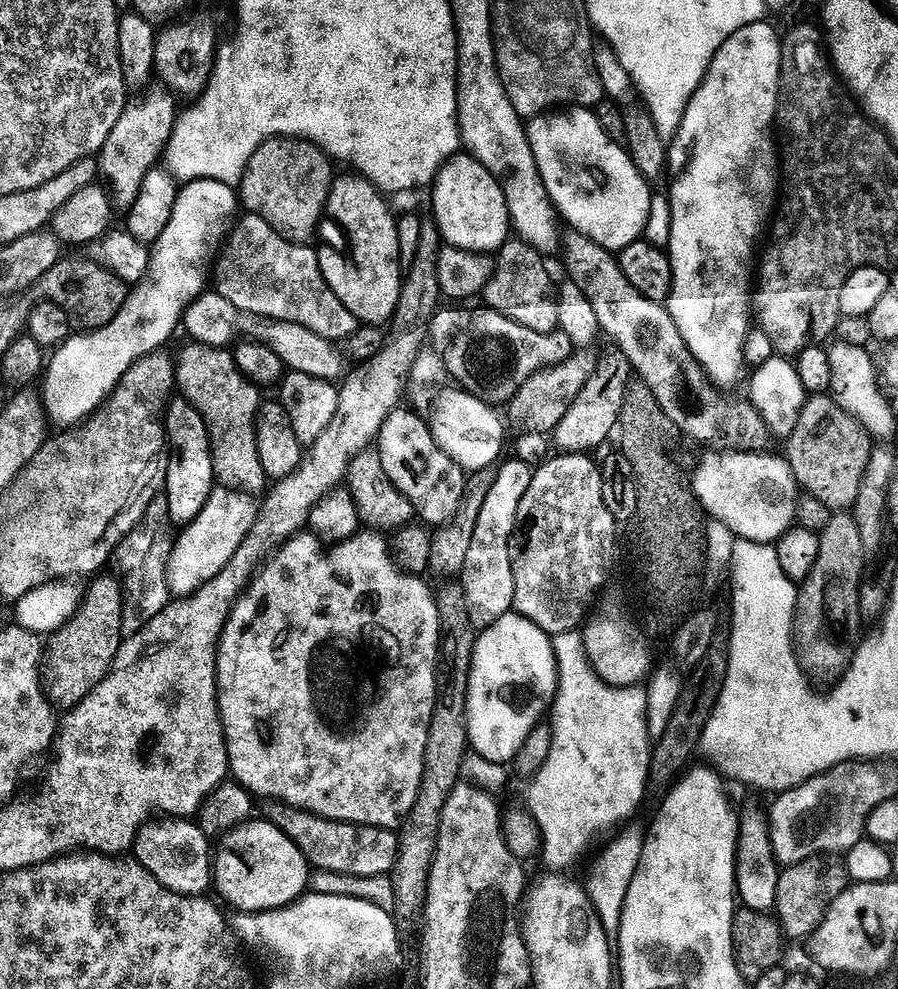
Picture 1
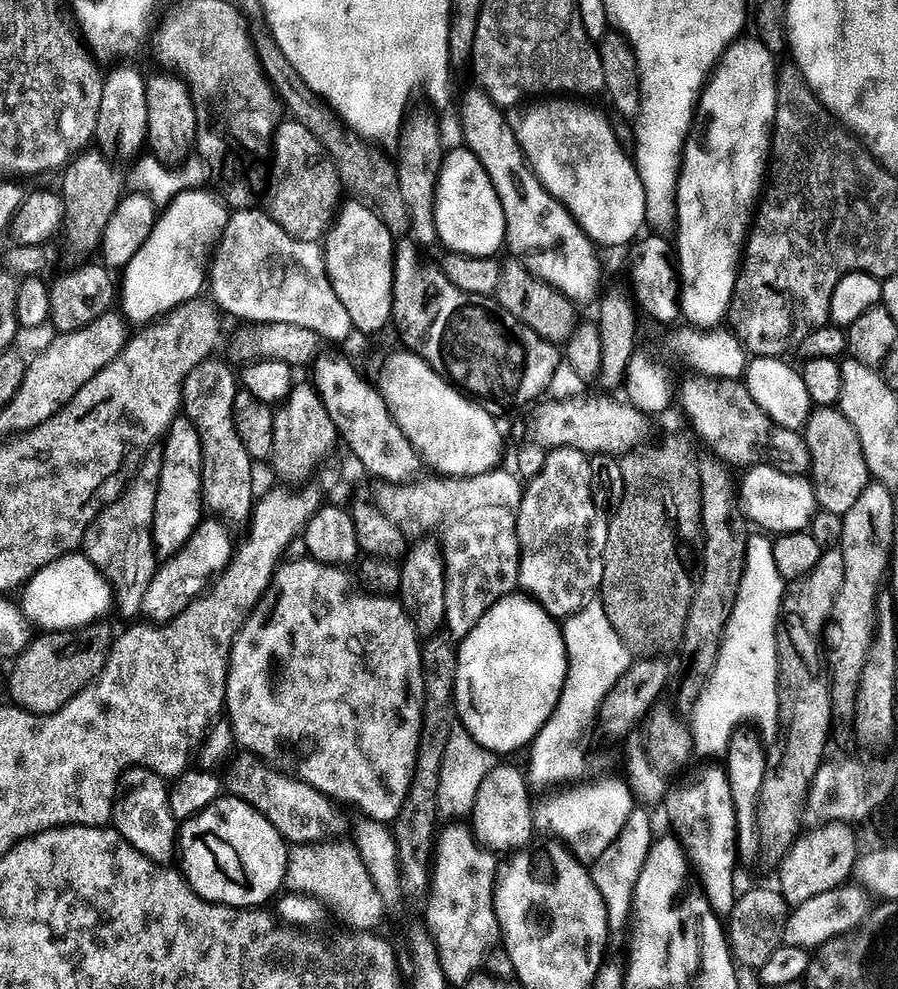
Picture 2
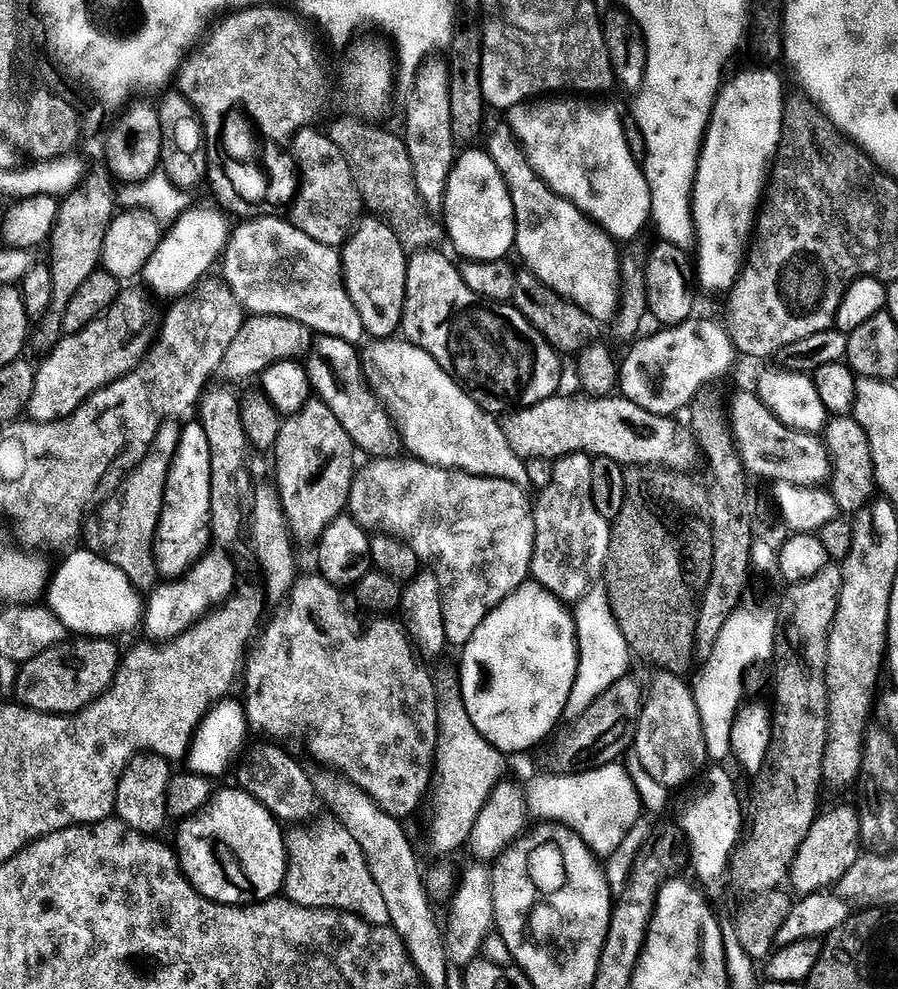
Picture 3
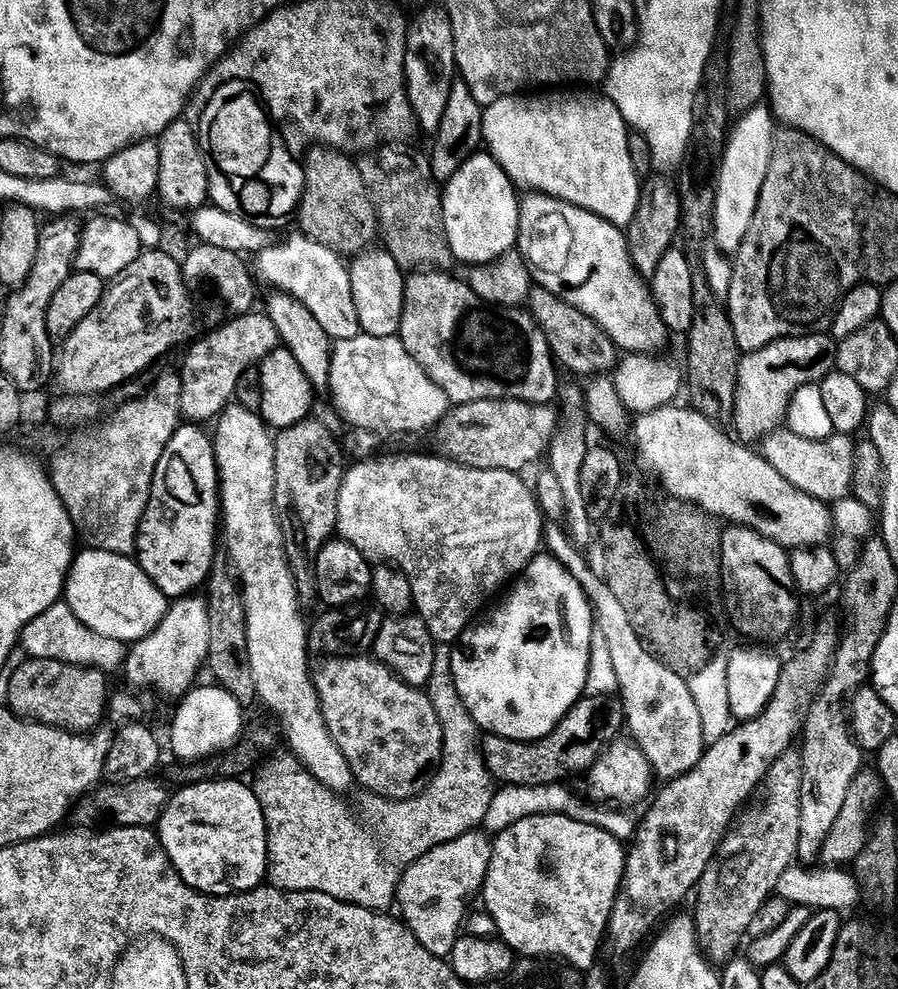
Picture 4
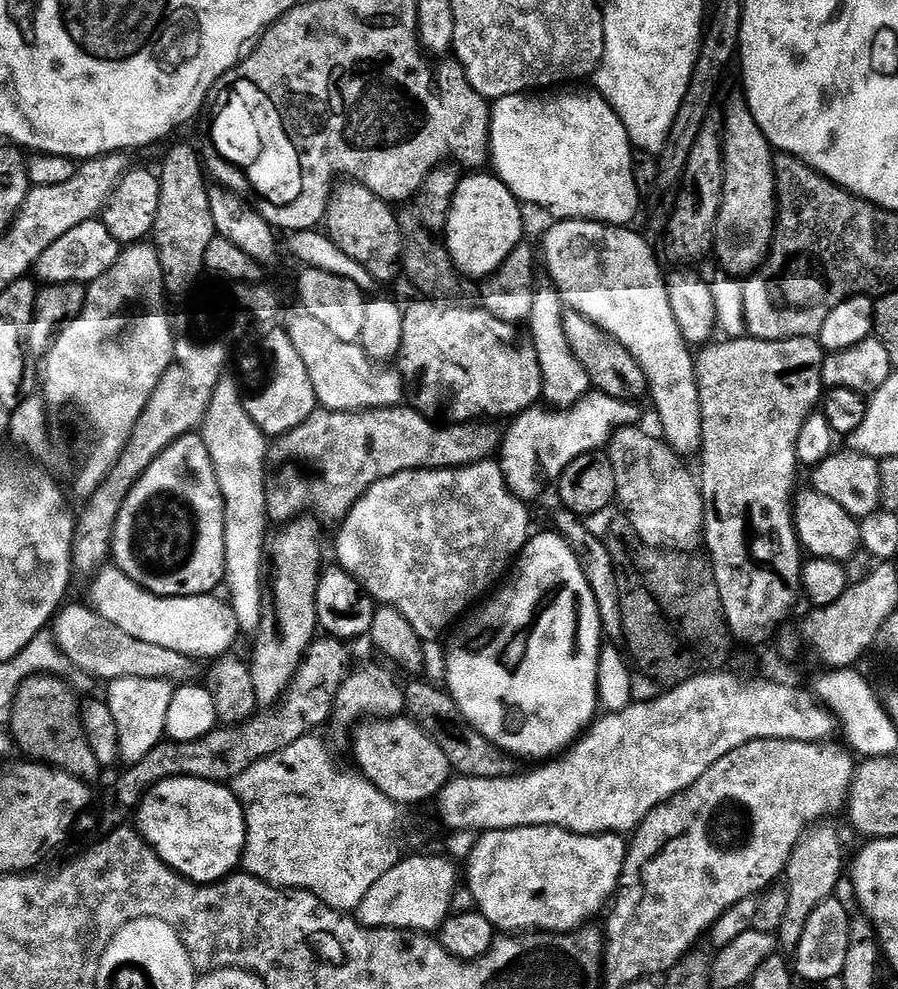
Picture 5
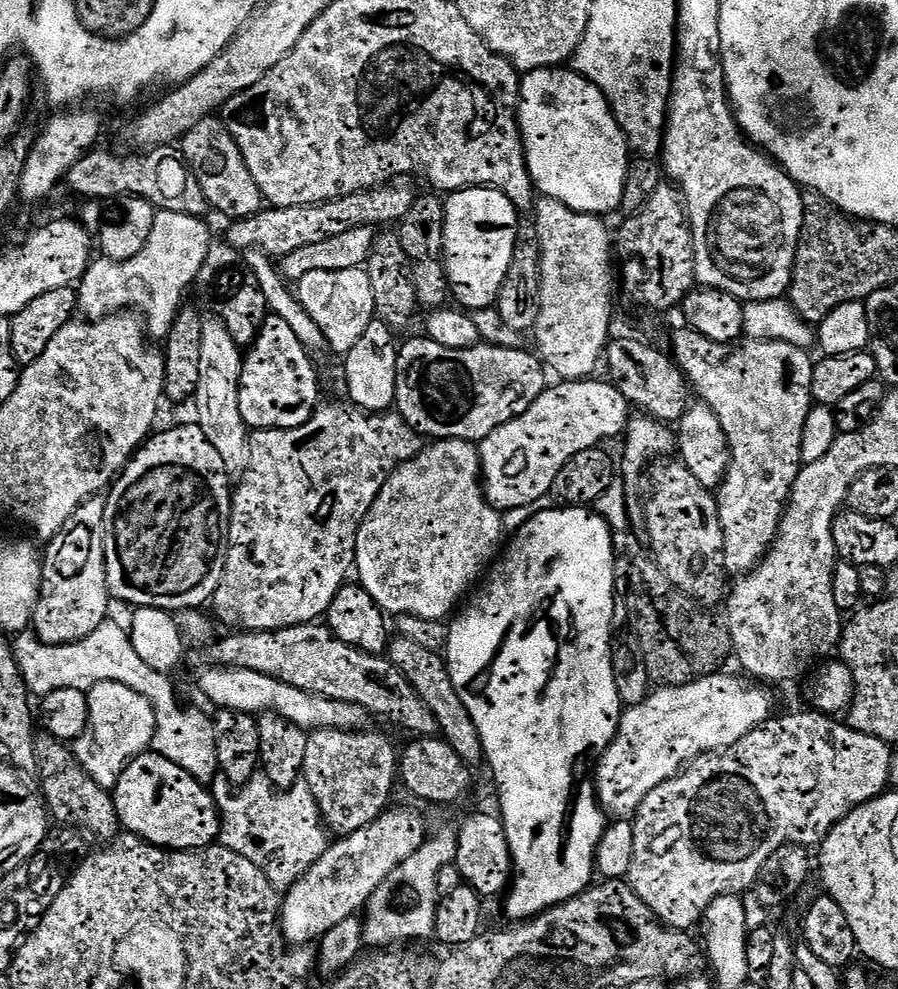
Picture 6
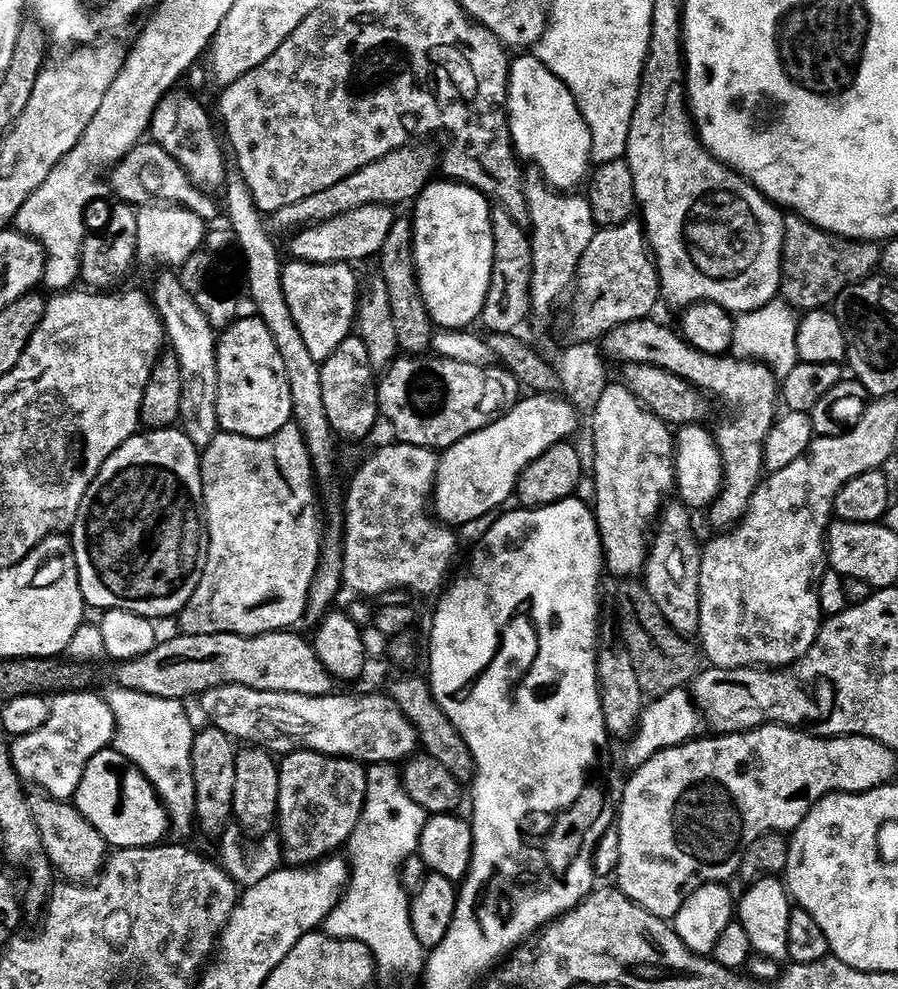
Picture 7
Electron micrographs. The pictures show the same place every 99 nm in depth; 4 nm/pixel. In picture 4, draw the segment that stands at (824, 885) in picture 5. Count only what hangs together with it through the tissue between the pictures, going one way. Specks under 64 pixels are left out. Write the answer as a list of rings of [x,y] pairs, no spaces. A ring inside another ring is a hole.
[[[814,694],[804,714],[805,732],[802,736],[804,742],[800,746],[804,774],[803,796],[800,799],[802,818],[799,824],[801,836],[798,858],[801,861],[808,861],[805,862],[808,864],[813,863],[810,861],[814,859],[819,859],[824,842],[846,804],[846,797],[853,786],[854,778],[863,771],[865,765],[863,764],[865,753],[846,727],[846,716],[844,718],[841,708],[844,701],[843,696],[832,696],[832,700],[826,700]]]

